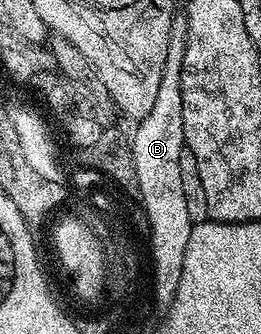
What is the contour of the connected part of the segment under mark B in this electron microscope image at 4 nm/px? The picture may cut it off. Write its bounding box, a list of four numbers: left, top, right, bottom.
[131,17,192,305]

